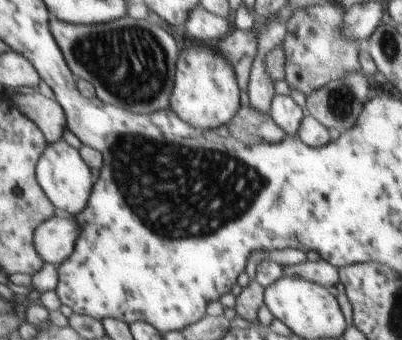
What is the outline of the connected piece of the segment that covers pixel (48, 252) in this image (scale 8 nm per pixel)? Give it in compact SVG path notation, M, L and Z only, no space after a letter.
M59 212L38 228L34 240L35 248L37 248L37 252L43 257L47 265L60 267L66 260L69 260L71 255L75 252L78 238L82 233L82 225L78 224L76 218L77 216Z

